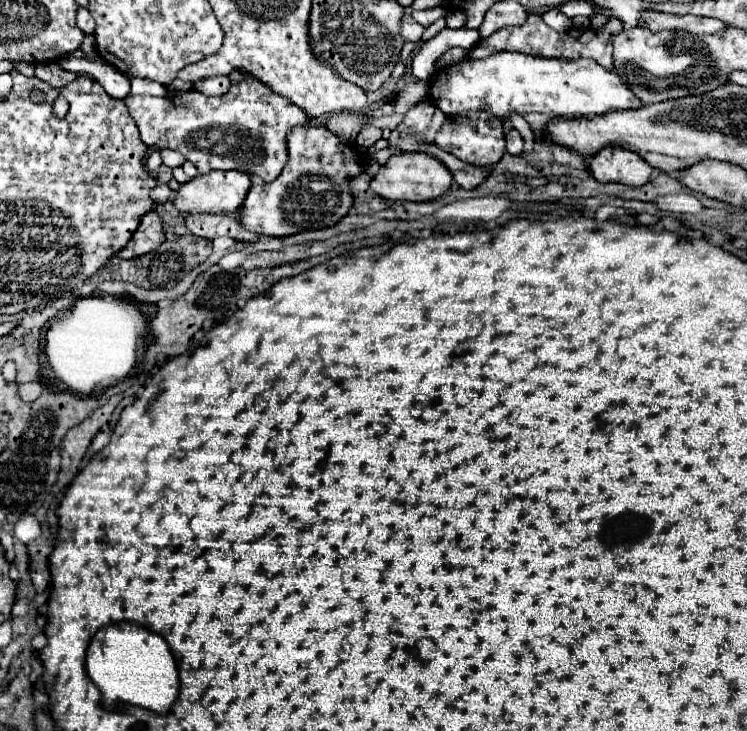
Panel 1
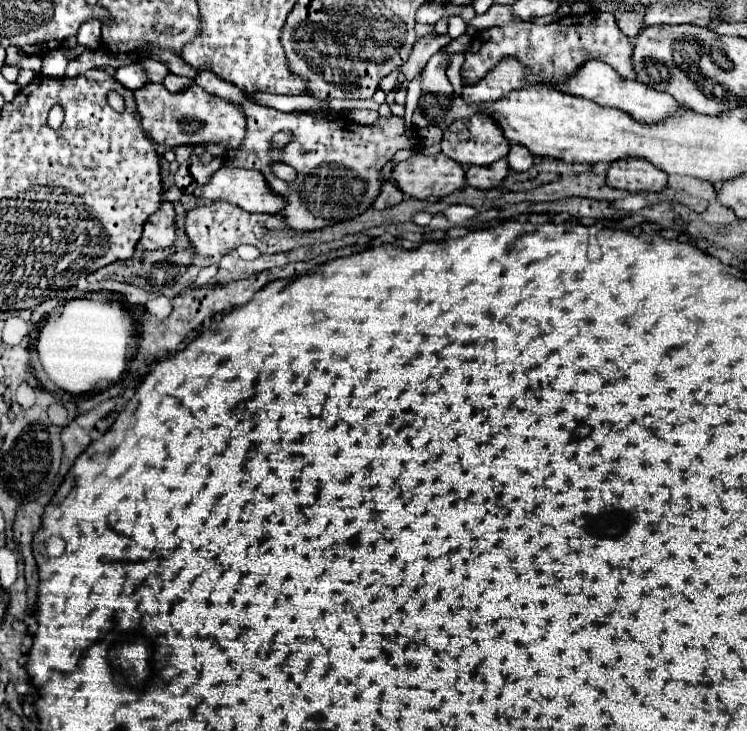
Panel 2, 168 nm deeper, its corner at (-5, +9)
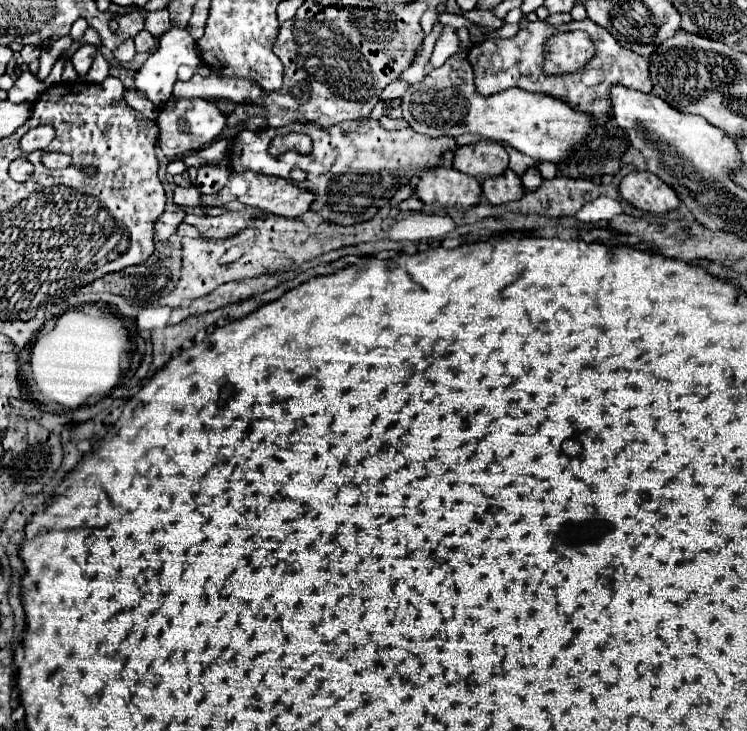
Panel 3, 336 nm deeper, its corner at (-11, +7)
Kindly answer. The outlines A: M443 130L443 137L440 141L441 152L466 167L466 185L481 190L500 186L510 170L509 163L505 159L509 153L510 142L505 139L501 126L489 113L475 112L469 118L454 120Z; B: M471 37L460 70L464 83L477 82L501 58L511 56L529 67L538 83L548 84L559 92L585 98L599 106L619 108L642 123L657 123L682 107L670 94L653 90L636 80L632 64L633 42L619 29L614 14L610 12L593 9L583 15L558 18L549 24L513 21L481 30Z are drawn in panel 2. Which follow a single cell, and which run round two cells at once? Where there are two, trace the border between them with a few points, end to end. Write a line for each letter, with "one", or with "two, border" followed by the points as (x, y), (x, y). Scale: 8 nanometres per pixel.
A: two, border (504, 158), (496, 159), (488, 165), (469, 164), (466, 167)
B: two, border (635, 79), (624, 77), (603, 60), (590, 58), (570, 74), (555, 82), (547, 83)

